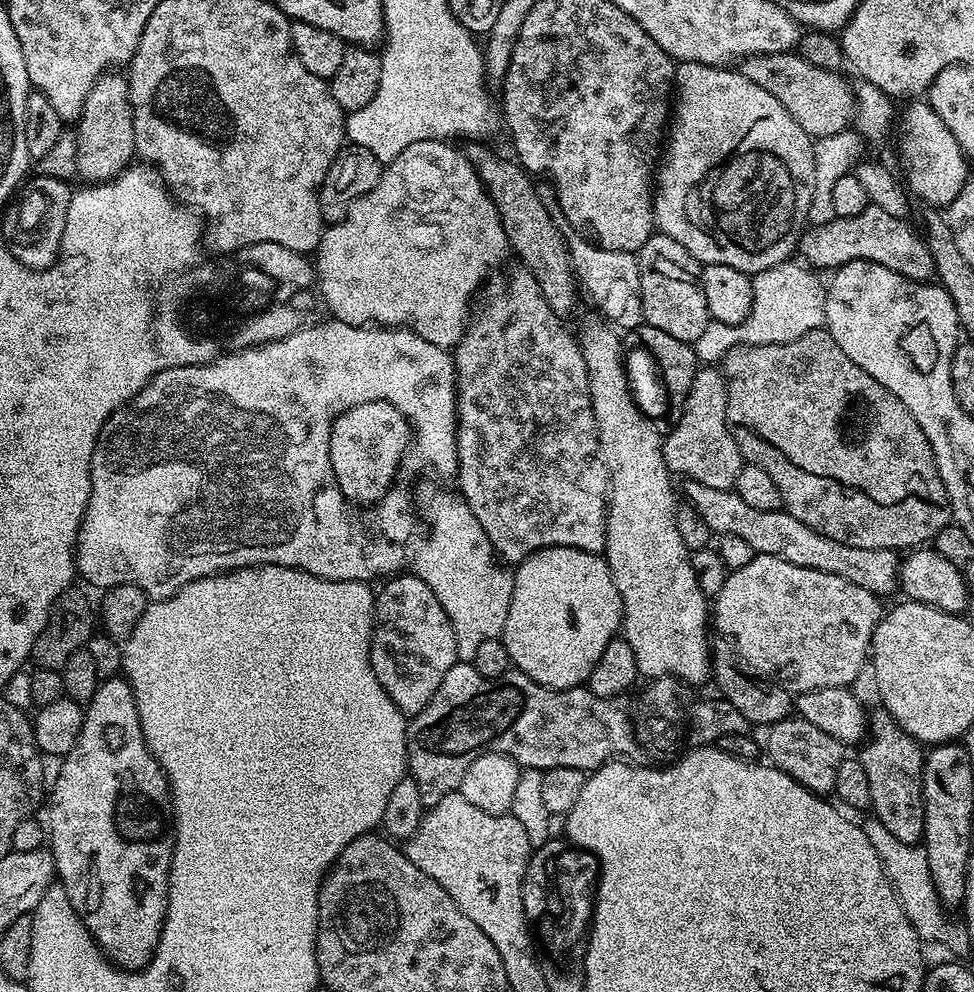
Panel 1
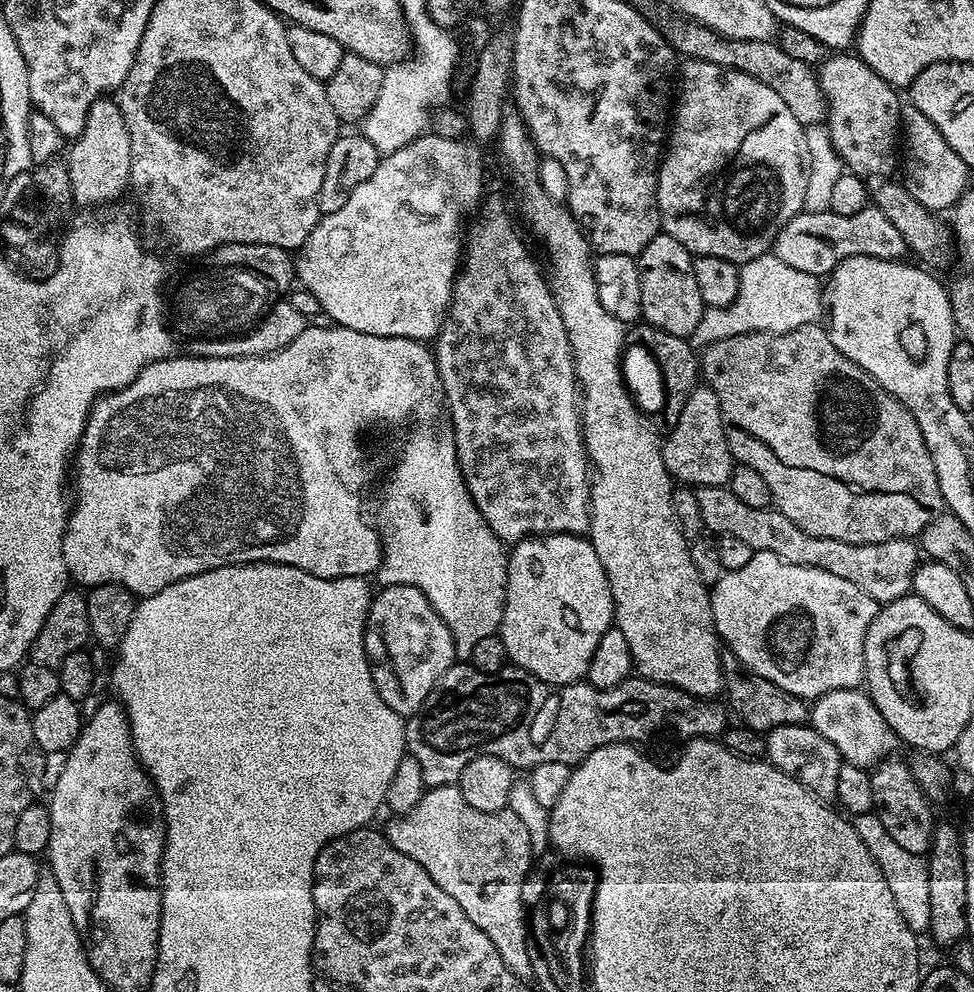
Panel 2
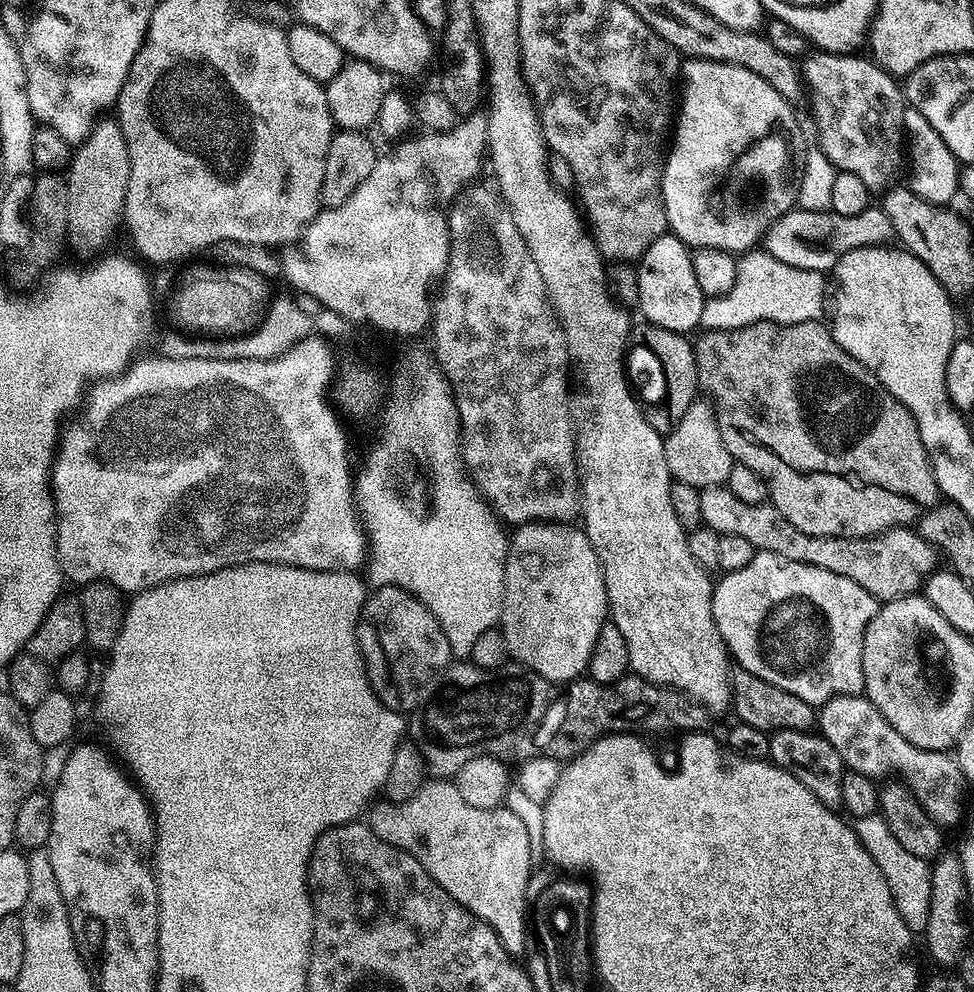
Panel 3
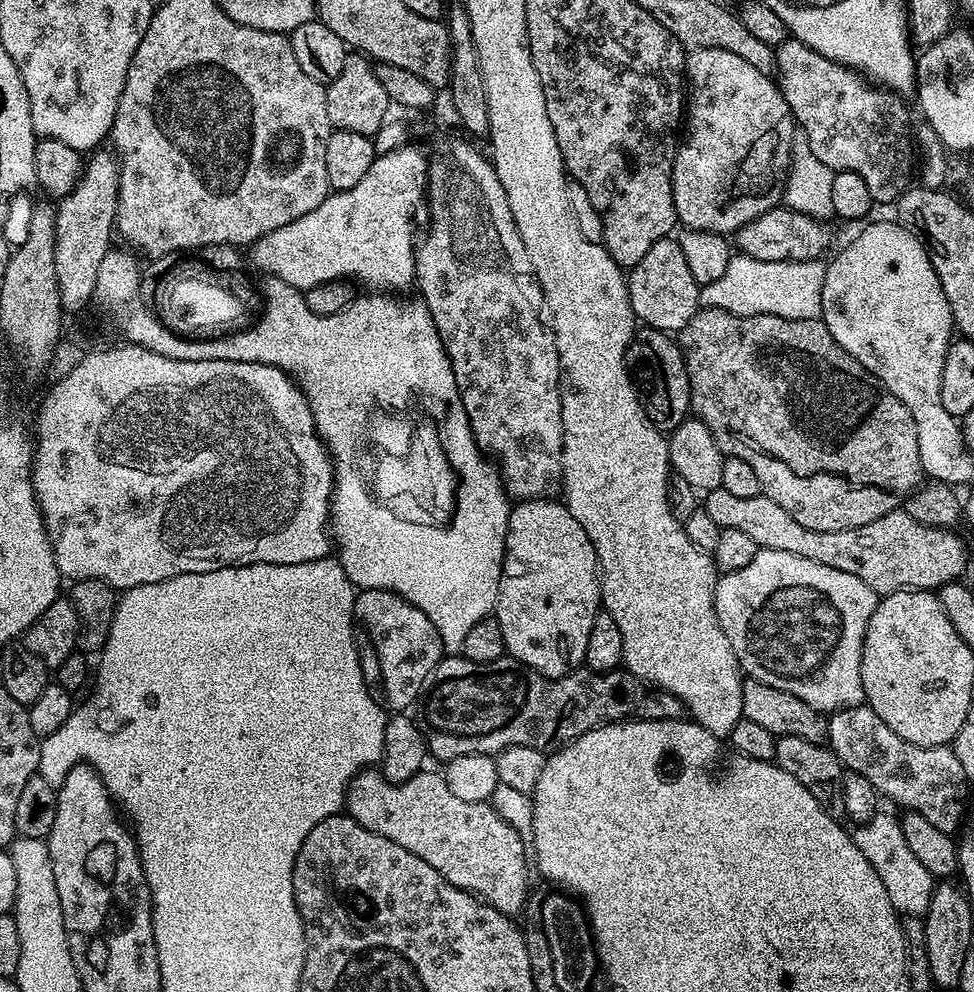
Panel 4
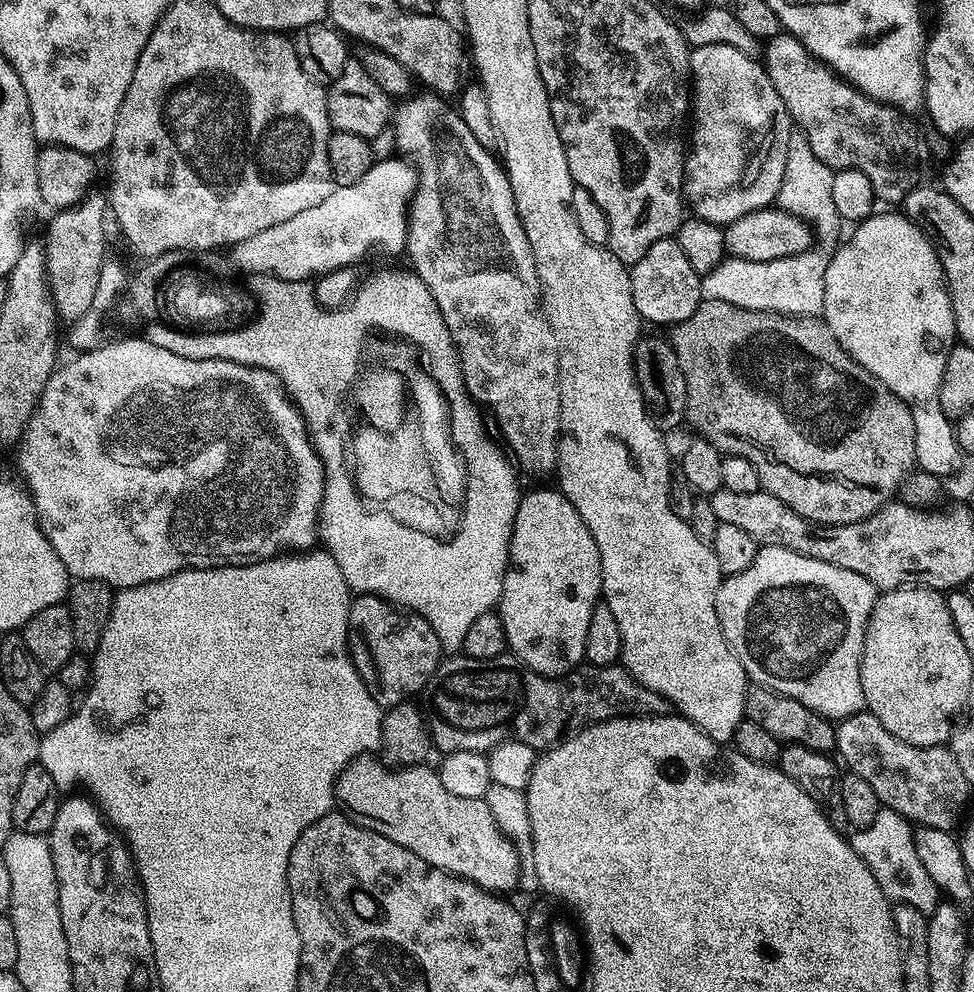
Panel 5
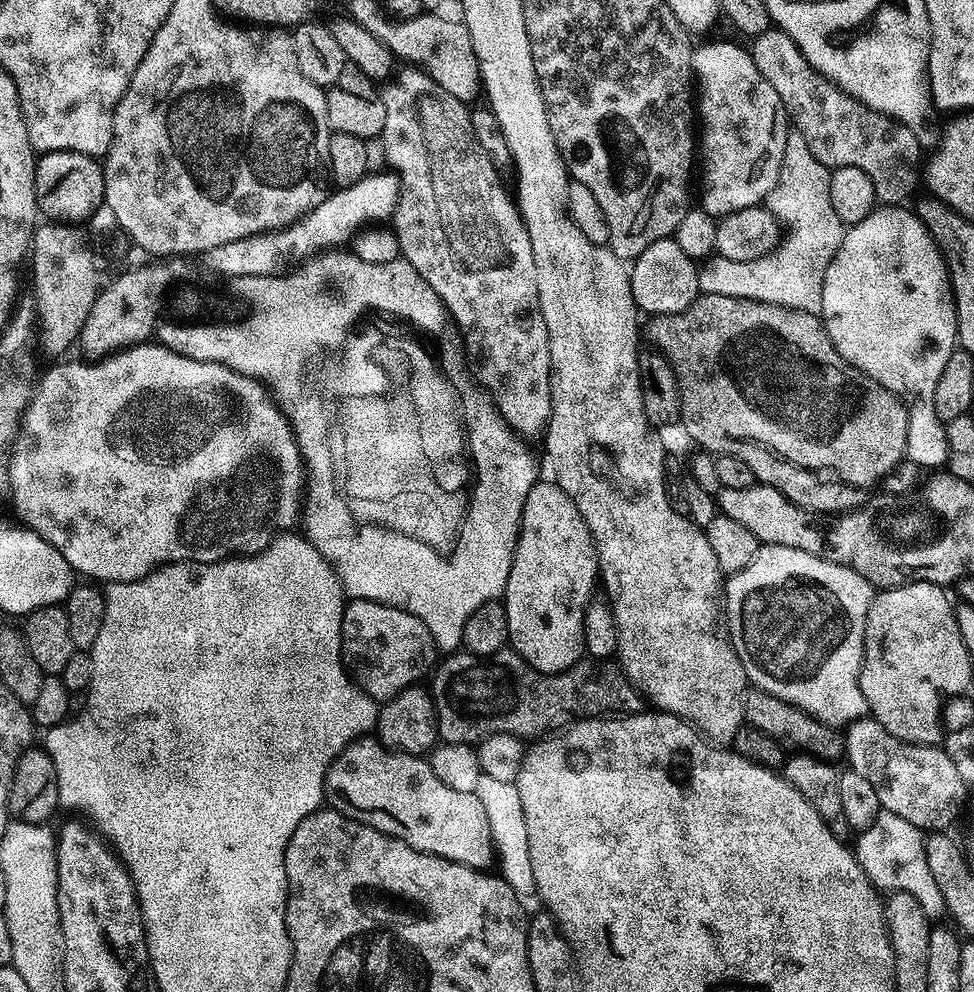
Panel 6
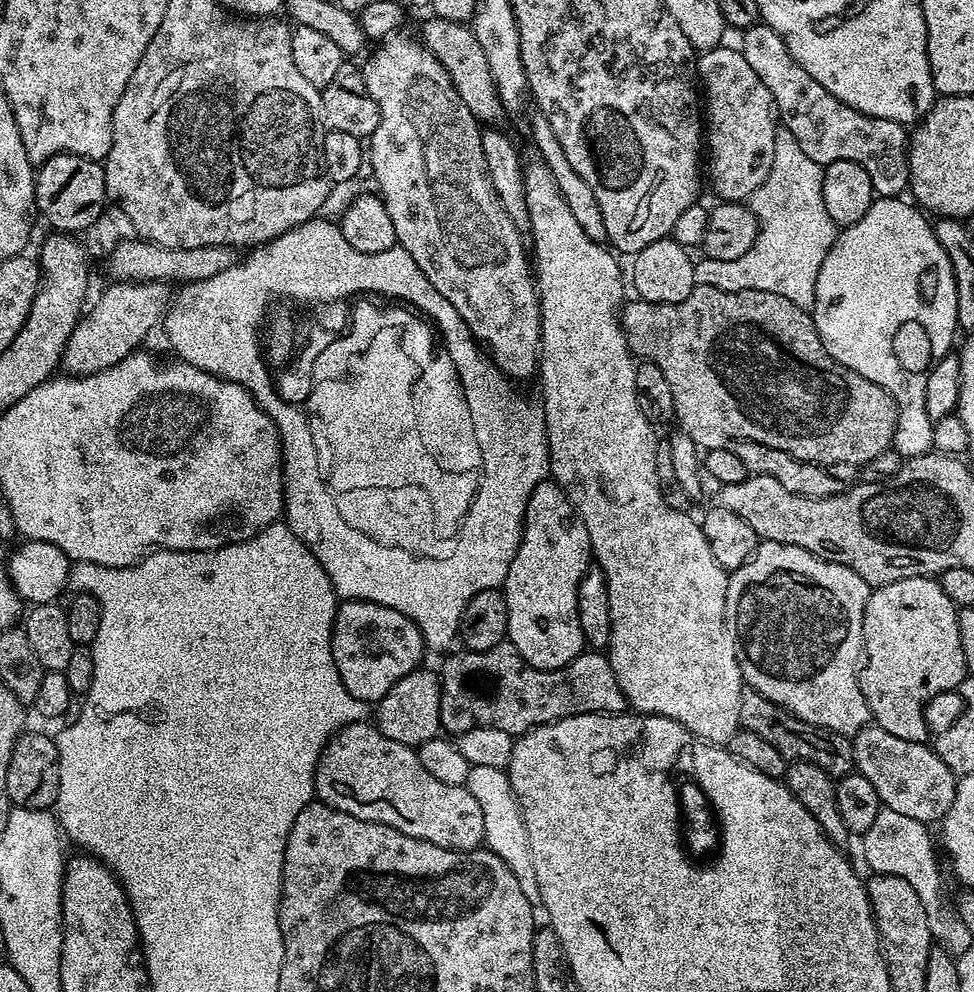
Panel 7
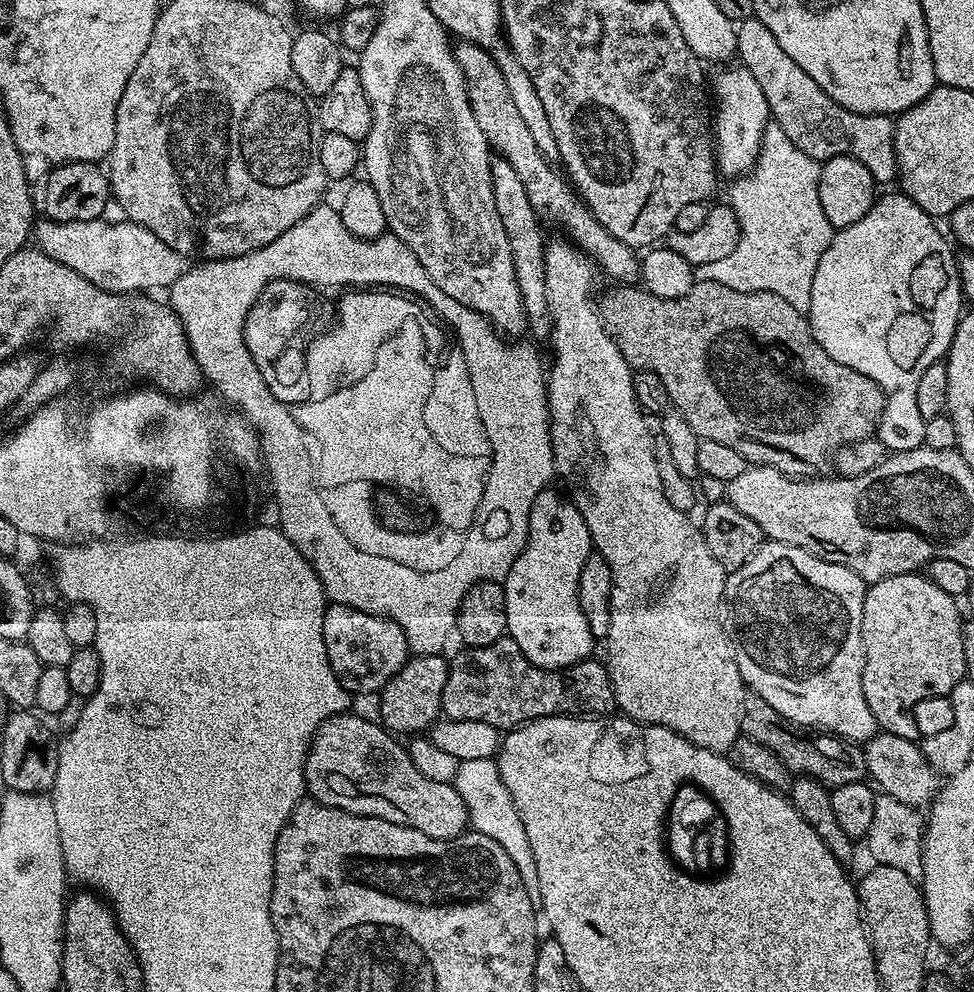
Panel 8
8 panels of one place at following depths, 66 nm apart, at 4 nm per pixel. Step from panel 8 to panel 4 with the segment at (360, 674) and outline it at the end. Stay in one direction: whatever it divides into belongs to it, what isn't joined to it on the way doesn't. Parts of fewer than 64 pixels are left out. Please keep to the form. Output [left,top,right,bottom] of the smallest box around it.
[352,588,446,713]

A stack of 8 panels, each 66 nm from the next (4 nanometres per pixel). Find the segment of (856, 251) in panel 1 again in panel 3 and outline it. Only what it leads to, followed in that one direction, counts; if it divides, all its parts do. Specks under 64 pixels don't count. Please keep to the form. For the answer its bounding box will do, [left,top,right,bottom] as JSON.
[762,206,894,273]

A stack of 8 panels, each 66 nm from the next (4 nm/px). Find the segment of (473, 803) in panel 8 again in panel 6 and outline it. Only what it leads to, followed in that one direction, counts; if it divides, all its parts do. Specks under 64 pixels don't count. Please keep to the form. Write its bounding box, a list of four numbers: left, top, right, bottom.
[475,774,541,914]

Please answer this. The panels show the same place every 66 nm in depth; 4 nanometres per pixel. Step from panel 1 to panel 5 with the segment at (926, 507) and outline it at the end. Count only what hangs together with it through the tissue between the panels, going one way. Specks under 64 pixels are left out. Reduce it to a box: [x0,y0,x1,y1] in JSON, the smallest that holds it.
[740,440,898,526]

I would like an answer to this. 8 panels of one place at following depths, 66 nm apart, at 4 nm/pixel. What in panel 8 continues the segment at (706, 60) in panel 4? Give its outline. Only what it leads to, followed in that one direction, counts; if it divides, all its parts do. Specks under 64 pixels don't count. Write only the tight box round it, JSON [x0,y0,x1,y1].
[710,66,770,178]

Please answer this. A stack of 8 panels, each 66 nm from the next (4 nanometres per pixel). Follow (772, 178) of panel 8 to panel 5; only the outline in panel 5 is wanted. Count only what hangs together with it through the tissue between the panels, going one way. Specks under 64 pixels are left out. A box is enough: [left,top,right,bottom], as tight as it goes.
[701,130,842,316]

